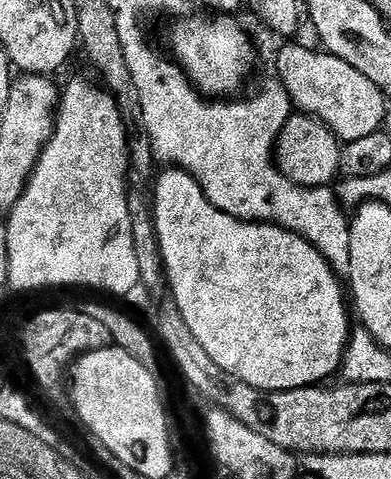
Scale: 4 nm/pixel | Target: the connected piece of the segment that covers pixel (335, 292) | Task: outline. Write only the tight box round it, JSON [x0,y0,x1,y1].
[153,167,353,393]

